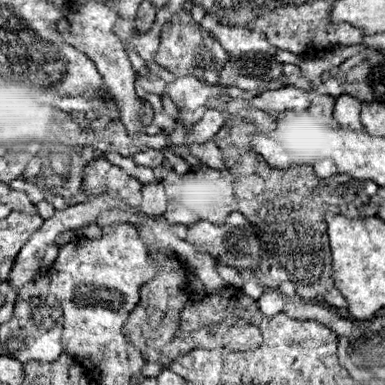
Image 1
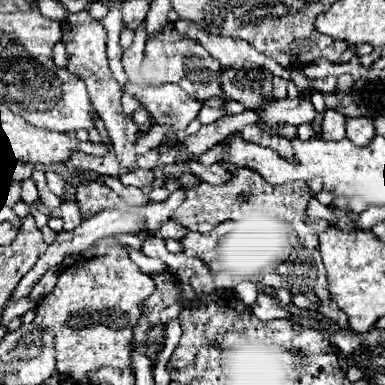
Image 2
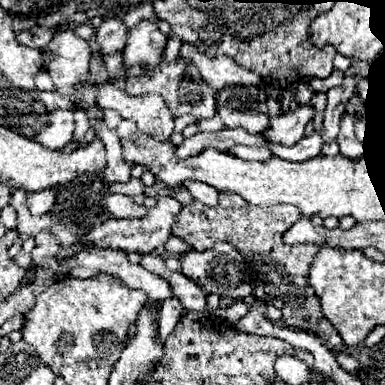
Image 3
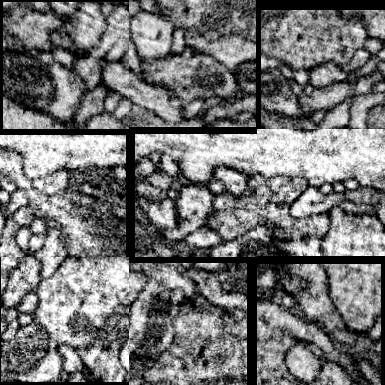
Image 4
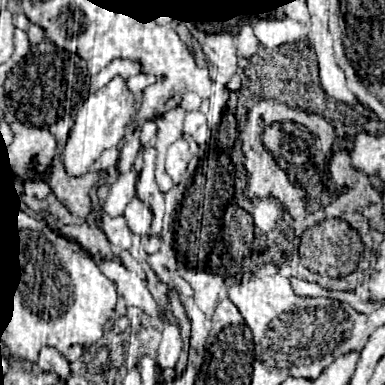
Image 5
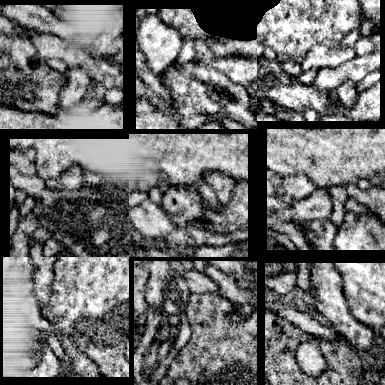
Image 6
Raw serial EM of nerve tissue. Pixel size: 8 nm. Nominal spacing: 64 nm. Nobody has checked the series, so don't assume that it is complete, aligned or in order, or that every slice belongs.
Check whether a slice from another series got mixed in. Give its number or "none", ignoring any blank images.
5

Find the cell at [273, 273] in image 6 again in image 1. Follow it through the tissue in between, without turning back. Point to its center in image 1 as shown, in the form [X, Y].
[236, 244]

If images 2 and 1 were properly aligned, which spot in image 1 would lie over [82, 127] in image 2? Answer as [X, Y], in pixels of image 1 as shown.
[92, 107]

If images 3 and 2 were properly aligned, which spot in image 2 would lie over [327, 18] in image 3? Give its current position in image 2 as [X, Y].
[342, 3]

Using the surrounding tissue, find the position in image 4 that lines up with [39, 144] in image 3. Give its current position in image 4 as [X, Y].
[48, 124]

